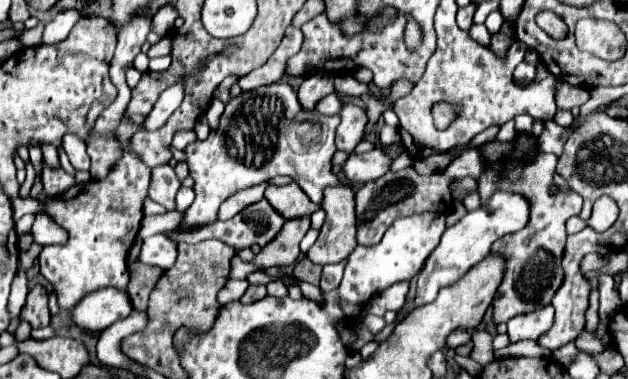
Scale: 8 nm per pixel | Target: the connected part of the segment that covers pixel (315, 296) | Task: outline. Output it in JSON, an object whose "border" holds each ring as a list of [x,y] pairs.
{"border":[[[299,282],[299,286],[301,286],[301,292],[303,292],[303,296],[305,296],[307,300],[317,302],[319,306],[325,304],[325,296],[321,294],[321,290],[319,290],[317,286],[311,286],[311,284],[307,284],[307,282]]]}

